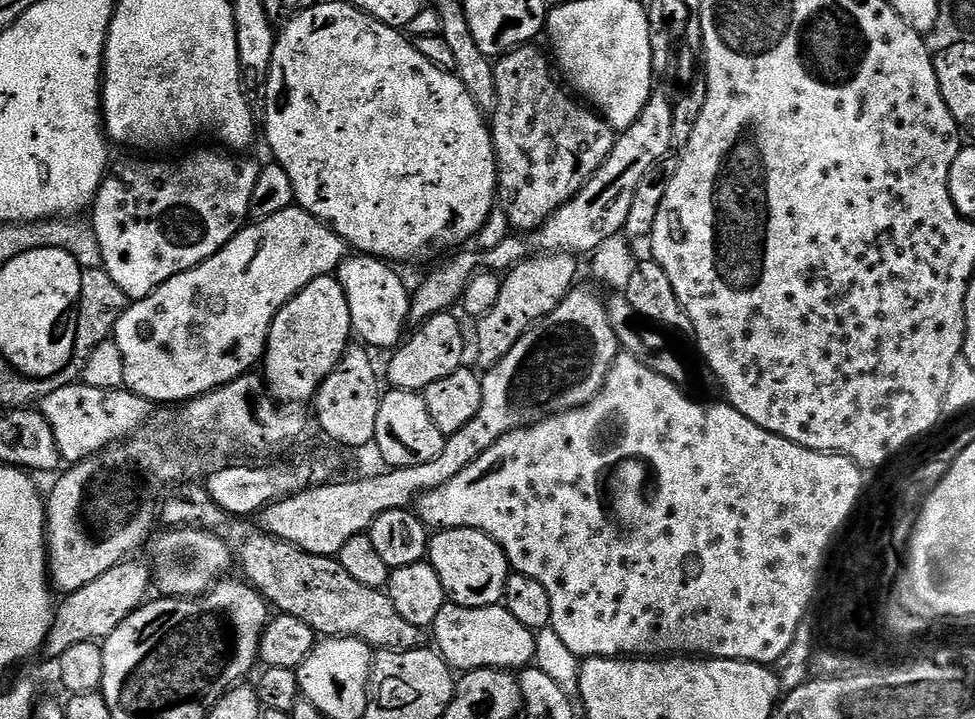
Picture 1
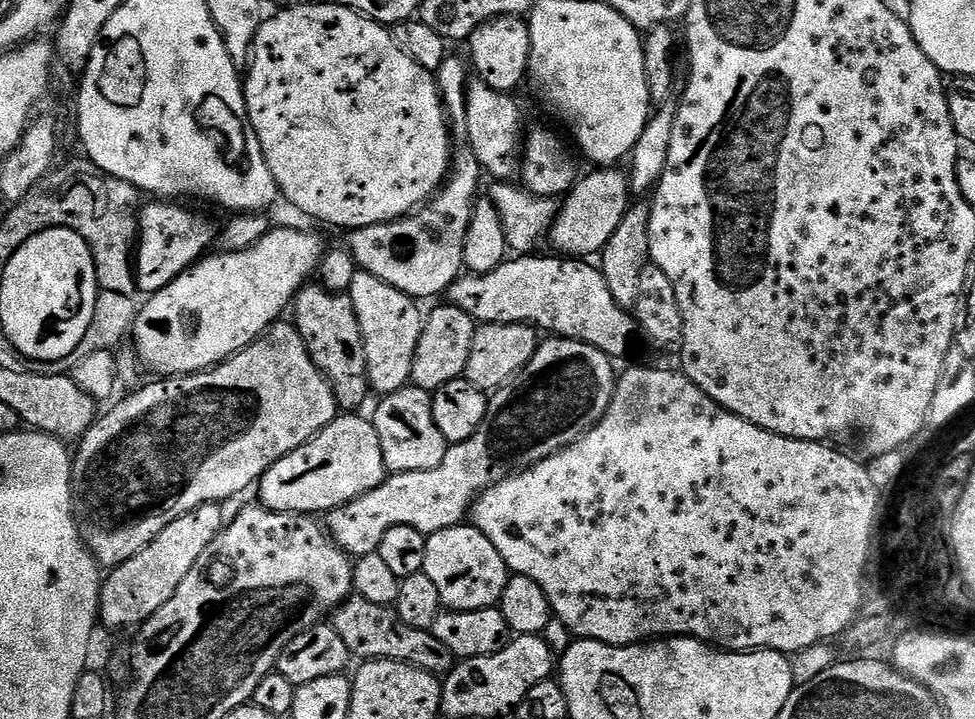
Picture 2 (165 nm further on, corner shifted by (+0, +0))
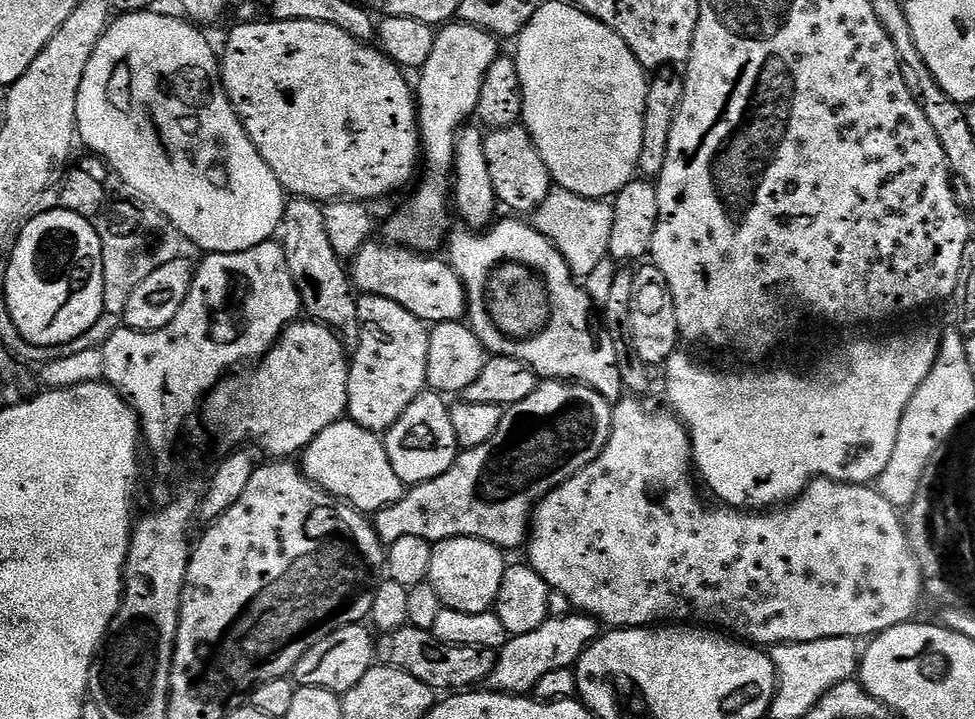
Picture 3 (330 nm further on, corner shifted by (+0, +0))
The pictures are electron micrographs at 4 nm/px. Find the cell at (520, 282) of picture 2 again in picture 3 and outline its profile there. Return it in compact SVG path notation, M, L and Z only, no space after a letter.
M373 238L360 247L356 256L351 257L353 289L366 296L390 298L390 302L398 302L402 310L410 310L414 318L423 320L429 326L451 320L463 321L468 311L468 294L464 284L447 259L436 258L432 254L421 254L411 248Z

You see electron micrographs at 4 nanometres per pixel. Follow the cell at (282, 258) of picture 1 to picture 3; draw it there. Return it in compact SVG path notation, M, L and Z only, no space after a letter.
M449 22L439 29L434 38L434 51L424 68L419 69L420 81L415 81L414 95L416 97L416 114L420 122L420 147L422 149L422 164L428 167L424 181L416 188L416 193L408 200L408 205L401 212L396 212L384 224L383 239L389 244L402 248L411 248L421 254L432 254L436 247L443 245L448 228L448 208L450 212L450 177L453 175L456 145L456 135L461 128L469 123L468 119L476 116L478 98L482 94L482 82L486 78L486 70L490 70L497 56L501 55L497 37L482 30L478 26L470 26L459 22Z

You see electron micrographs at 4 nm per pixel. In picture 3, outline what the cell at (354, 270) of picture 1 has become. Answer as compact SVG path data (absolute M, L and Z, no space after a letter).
M361 295L357 299L360 320L360 341L351 353L348 365L347 419L361 424L366 430L383 434L425 391L426 354L428 353L429 325L414 318L410 310L402 310L390 298Z

